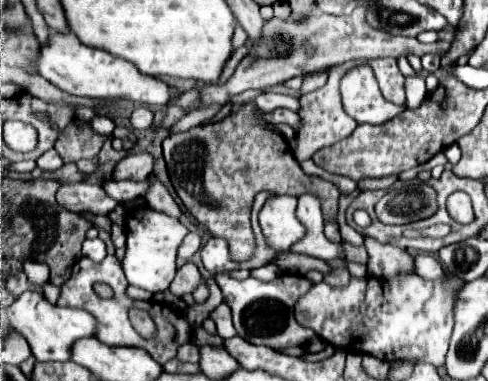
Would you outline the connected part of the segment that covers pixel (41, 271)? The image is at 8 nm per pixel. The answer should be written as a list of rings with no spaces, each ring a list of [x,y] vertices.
[[[26,261],[26,263],[24,263],[24,269],[26,269],[26,277],[28,277],[30,285],[36,287],[38,291],[42,291],[42,287],[44,287],[46,281],[48,281],[50,269],[48,269],[46,265],[36,263],[36,261]]]

